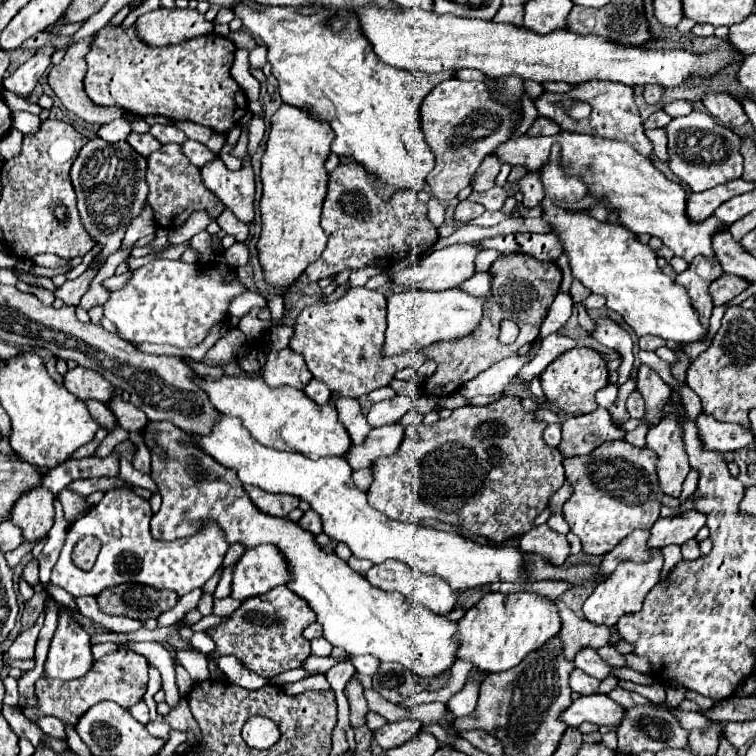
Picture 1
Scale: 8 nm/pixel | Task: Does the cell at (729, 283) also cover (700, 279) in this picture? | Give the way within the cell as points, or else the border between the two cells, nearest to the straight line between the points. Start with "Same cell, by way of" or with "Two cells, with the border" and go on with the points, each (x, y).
Two cells, with the border (715, 307), (713, 305), (713, 300), (711, 299), (709, 293), (709, 287), (710, 284), (714, 282), (714, 280), (720, 278), (720, 276), (723, 273)

